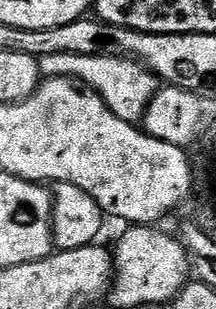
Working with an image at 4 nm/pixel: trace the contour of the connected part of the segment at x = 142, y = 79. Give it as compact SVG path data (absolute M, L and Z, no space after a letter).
M46 55L40 58L40 71L45 78L75 77L92 88L123 121L143 122L156 97L158 79L138 61L127 57L91 57L90 55Z

